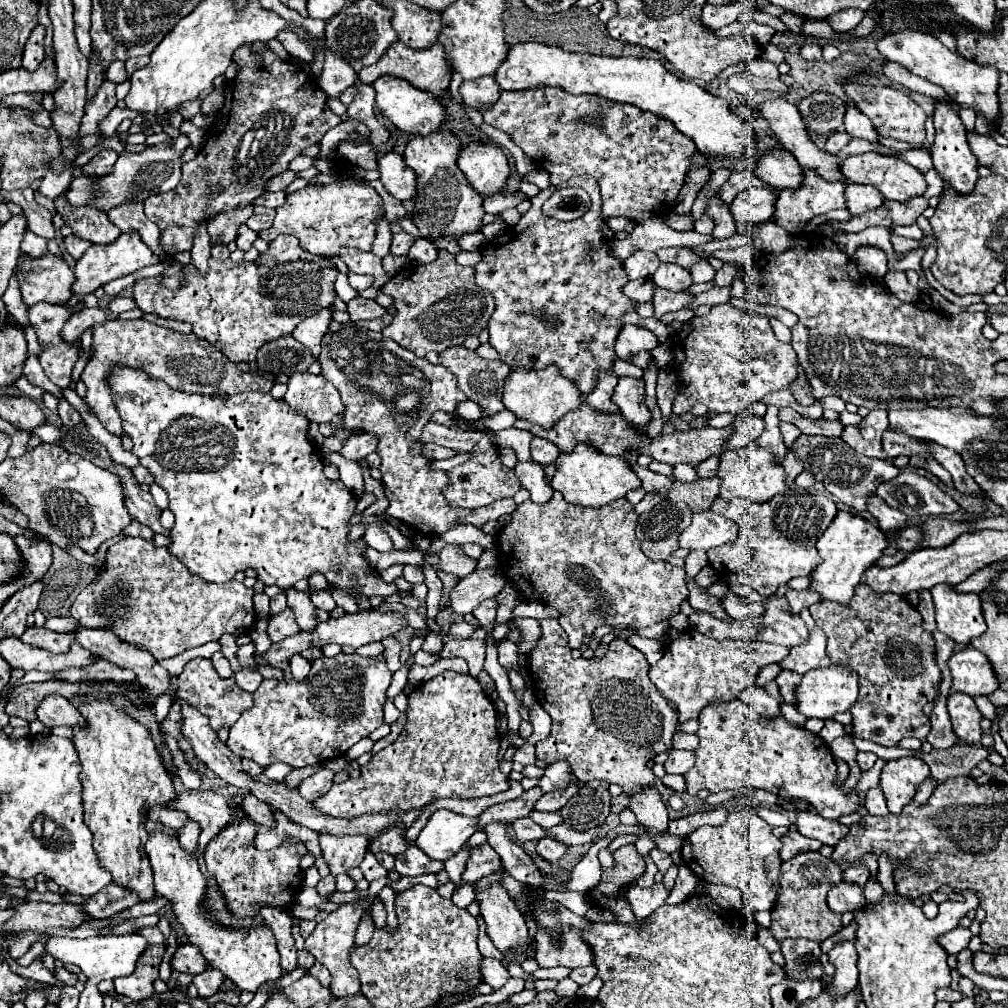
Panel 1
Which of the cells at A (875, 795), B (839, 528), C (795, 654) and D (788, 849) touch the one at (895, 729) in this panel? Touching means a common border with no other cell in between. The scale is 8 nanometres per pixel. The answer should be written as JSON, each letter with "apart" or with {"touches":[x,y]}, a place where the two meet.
{"A":"apart","B":{"touches":[838,602]},"C":{"touches":[826,643]},"D":"apart"}

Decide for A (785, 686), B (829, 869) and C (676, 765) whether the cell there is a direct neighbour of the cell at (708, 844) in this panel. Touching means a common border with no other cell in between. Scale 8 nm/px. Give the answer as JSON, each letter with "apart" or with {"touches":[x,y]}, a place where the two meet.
{"A":"apart","B":{"touches":[779,871]},"C":"apart"}

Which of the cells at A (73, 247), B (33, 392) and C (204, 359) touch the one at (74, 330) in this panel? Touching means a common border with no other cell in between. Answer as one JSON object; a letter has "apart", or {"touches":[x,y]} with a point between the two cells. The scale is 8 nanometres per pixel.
{"A":"apart","B":"apart","C":{"touches":[102,322]}}

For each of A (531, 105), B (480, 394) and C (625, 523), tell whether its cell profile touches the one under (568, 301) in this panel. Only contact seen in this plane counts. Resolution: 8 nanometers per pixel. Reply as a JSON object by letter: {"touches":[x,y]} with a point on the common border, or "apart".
{"A":{"touches":[598,187]},"B":{"touches":[506,363]},"C":"apart"}

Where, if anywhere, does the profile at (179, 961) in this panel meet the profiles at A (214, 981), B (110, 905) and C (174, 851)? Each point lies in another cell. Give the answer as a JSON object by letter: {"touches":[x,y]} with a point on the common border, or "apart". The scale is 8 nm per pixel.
{"A":{"touches":[199,972]},"B":"apart","C":{"touches":[197,948]}}

